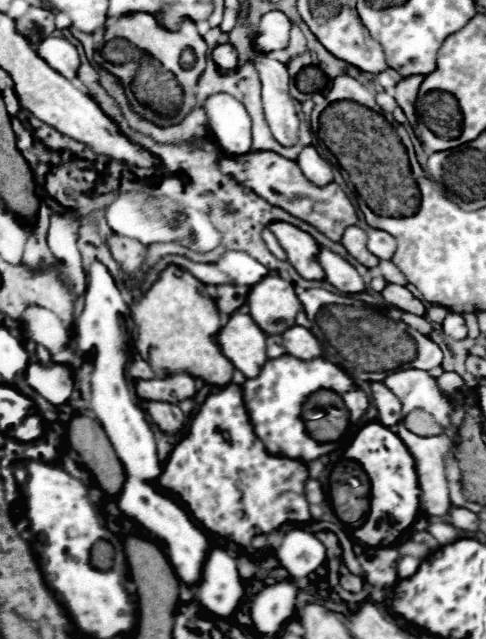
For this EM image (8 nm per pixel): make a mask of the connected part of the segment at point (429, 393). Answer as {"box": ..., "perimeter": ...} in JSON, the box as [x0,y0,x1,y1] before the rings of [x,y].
{"box":[384,368,454,428],"perimeter":[[[416,368],[396,370],[396,372],[392,372],[392,374],[386,376],[384,384],[400,398],[400,402],[402,402],[402,414],[408,414],[414,408],[422,408],[422,410],[430,412],[444,428],[450,428],[450,416],[454,412],[454,404],[452,404],[452,400],[448,396],[444,396],[440,392],[440,388],[436,384],[436,378],[440,376],[440,372],[442,372],[440,368],[438,368],[438,372],[436,370],[424,372],[424,370],[416,370]]]}

